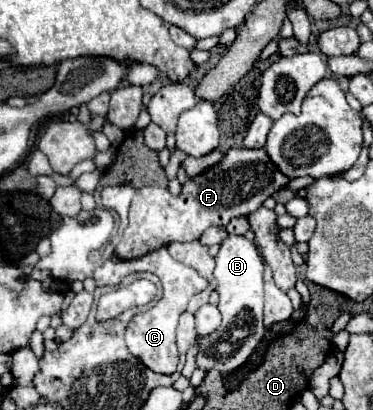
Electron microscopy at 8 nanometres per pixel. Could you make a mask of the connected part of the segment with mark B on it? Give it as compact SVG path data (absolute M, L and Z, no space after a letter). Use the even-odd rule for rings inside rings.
M229 235L227 239L221 241L221 249L219 249L215 261L217 261L215 279L217 279L217 293L219 293L219 311L223 315L223 323L213 335L209 335L201 341L197 367L205 369L205 371L217 369L217 371L229 373L247 361L247 357L253 353L253 349L259 345L259 341L265 335L265 327L263 327L263 261L255 249L255 245L239 235Z

